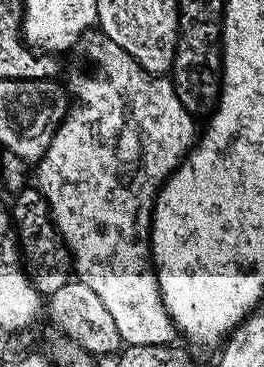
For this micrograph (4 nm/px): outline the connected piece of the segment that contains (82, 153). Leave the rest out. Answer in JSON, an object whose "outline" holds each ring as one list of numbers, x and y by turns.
{"outline":[[101,30,82,37,80,49,94,63,94,72,74,76,68,92,78,101,69,105,48,150,37,161,36,187,46,199,50,218,72,261,73,275,89,286,112,314,123,345,152,346,171,343,176,329,158,290,158,279,150,259,150,213,162,183,182,163,196,143,195,117,180,102,173,79,154,76]]}

